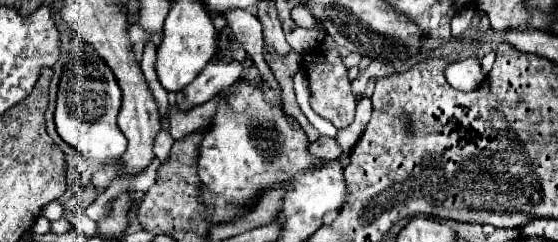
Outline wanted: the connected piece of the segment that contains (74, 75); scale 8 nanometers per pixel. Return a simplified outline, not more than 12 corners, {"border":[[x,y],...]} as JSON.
{"border":[[67,55],[55,125],[85,159],[119,161],[121,89],[107,63]]}

